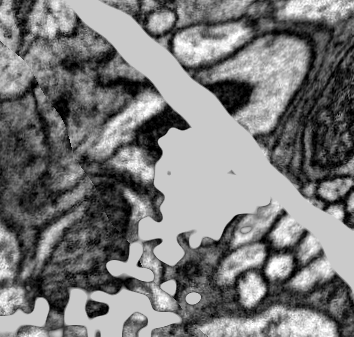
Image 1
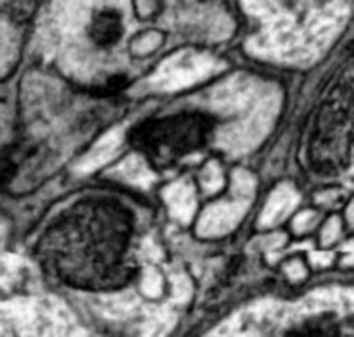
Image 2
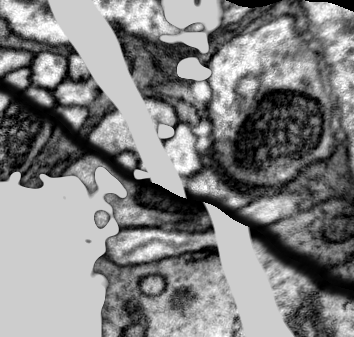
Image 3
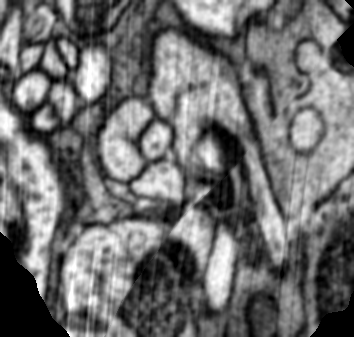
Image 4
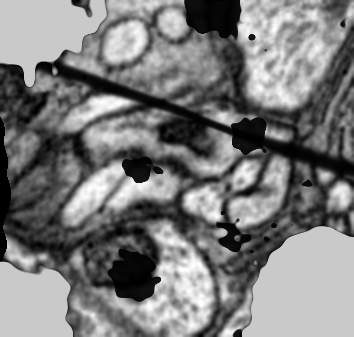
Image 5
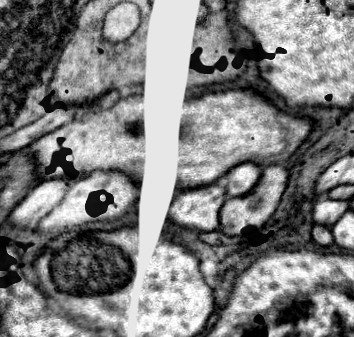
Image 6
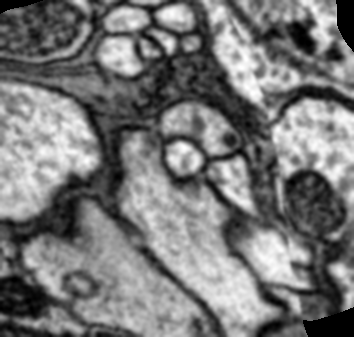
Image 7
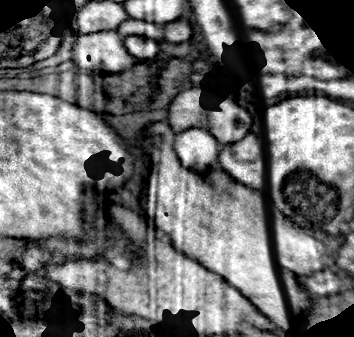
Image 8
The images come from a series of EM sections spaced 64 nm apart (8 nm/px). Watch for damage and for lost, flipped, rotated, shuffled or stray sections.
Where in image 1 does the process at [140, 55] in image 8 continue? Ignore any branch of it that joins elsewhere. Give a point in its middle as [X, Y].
[332, 190]

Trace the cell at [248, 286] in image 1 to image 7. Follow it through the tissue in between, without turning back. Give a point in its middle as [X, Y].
[191, 42]

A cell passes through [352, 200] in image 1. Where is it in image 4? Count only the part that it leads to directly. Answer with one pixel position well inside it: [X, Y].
[38, 26]

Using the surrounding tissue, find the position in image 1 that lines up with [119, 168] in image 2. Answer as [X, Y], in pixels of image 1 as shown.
[114, 164]

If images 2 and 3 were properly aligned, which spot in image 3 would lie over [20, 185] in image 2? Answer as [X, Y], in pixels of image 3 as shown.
[325, 216]

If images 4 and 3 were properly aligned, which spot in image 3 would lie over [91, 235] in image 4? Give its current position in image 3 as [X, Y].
[217, 70]

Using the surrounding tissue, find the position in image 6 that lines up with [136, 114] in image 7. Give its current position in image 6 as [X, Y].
[301, 155]

